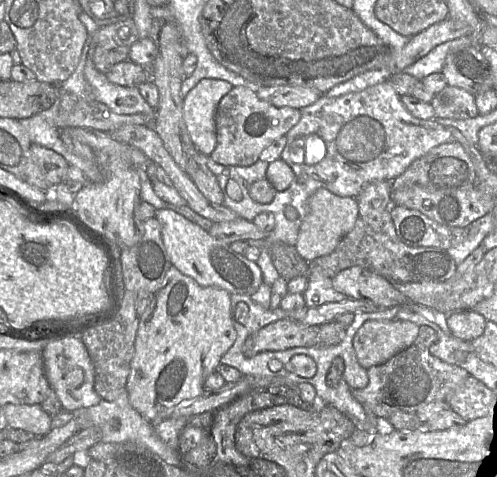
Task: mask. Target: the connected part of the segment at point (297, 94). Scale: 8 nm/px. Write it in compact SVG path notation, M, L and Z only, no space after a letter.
M298 85L260 87L256 94L276 107L288 106L298 109L314 103L323 95L317 89Z

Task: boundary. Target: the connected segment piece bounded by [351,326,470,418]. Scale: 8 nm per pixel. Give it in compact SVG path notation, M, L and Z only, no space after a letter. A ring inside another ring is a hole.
M418 326L418 328L417 337L408 348L387 362L368 368L368 384L361 389L351 389L353 397L368 414L387 418L396 411L416 411L435 400L445 400L463 377L470 376L460 367L431 355L427 348L436 342L438 333L430 326Z

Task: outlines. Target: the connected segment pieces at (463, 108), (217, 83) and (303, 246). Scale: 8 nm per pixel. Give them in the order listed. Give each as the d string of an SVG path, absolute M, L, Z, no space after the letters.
M422 82L410 89L410 95L420 101L431 104L436 117L449 119L467 119L476 117L479 110L475 102L475 92L454 86L446 86L438 93L430 93Z
M202 79L184 98L183 118L197 150L210 156L216 147L215 114L220 100L233 88L222 79Z
M319 188L309 200L309 210L298 234L296 249L299 255L310 262L334 251L340 240L354 227L359 218L357 198L341 197L326 188Z

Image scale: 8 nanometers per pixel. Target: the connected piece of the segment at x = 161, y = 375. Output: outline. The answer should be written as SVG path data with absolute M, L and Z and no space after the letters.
M172 265L161 287L154 294L150 307L139 317L134 356L126 385L131 406L155 428L172 415L179 403L205 393L206 378L218 369L222 356L235 338L236 331L231 319L231 294L220 288L201 286Z

